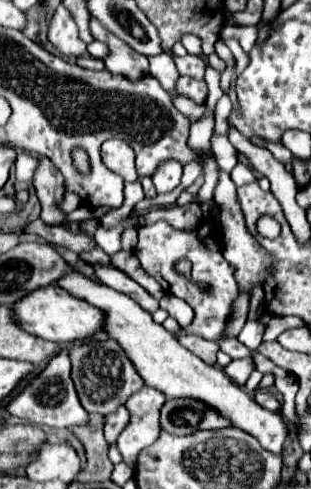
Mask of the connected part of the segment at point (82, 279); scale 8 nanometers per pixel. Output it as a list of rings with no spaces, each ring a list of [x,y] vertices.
[[[73,271],[59,279],[59,285],[67,289],[71,295],[85,299],[87,303],[95,303],[95,307],[103,309],[107,313],[105,319],[105,331],[109,337],[113,337],[129,355],[131,363],[135,365],[137,373],[143,377],[145,385],[161,391],[165,399],[197,399],[207,403],[207,407],[215,409],[219,415],[231,421],[233,427],[247,431],[253,435],[263,449],[271,453],[281,453],[283,443],[287,439],[287,423],[281,413],[267,411],[255,399],[251,399],[235,381],[231,381],[221,367],[207,365],[197,355],[193,355],[189,349],[185,349],[175,335],[171,335],[161,323],[155,323],[151,313],[141,309],[139,303],[135,303],[131,297],[113,291],[111,287],[91,281],[79,271]]]

